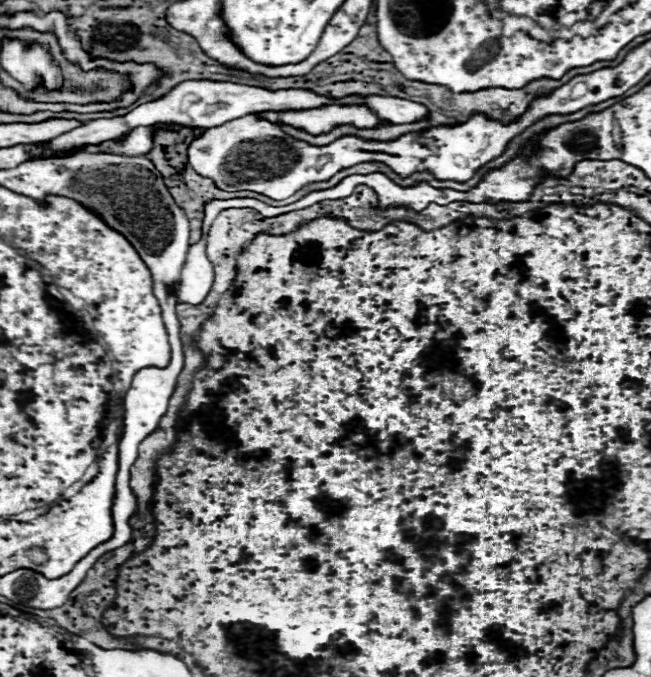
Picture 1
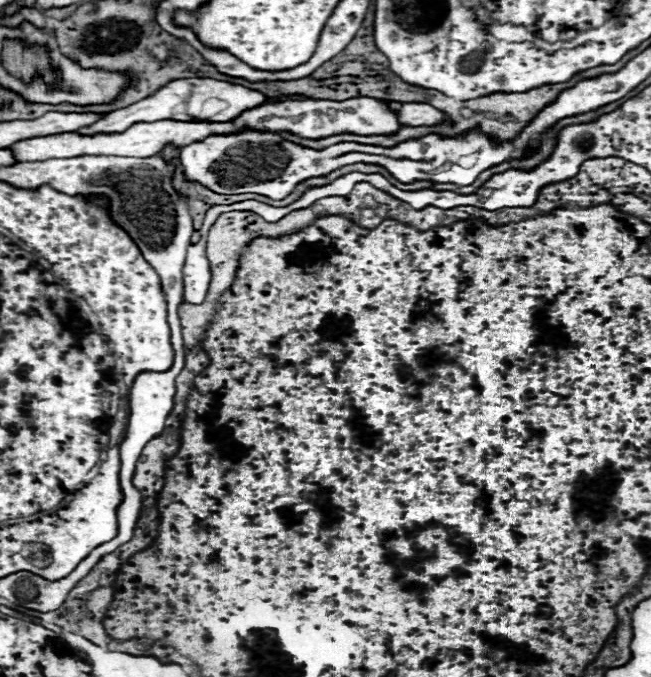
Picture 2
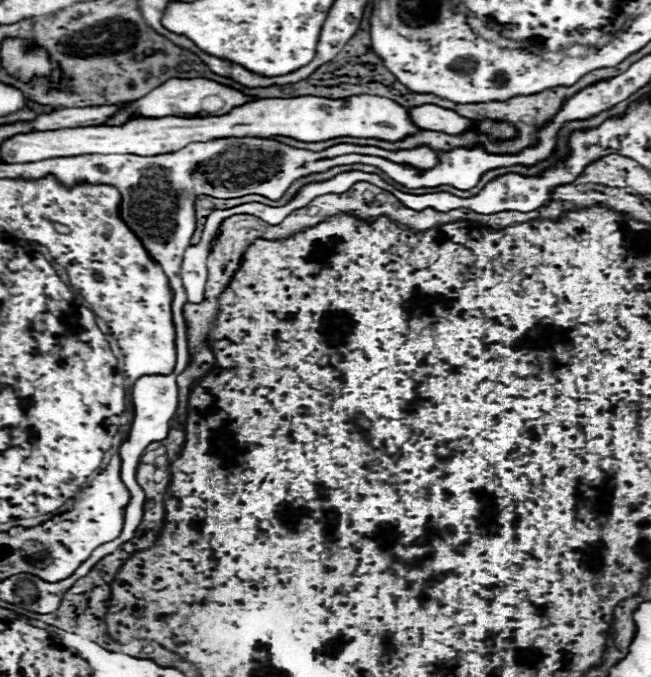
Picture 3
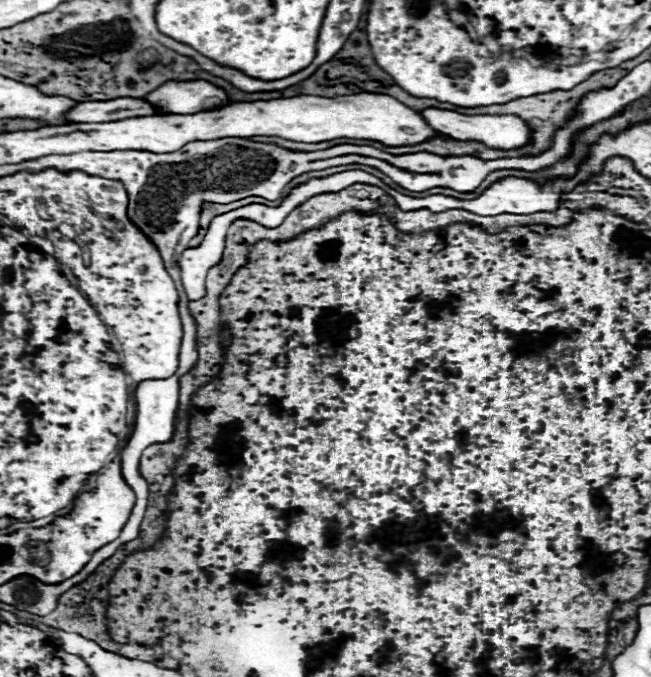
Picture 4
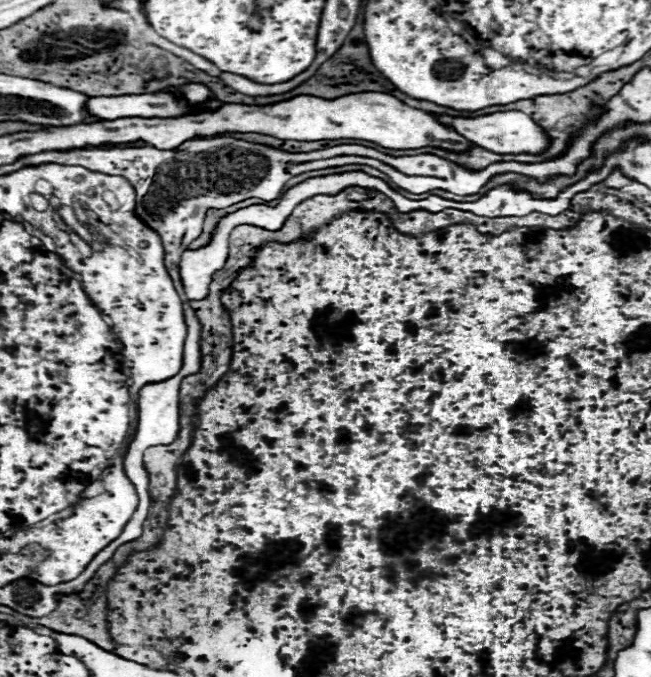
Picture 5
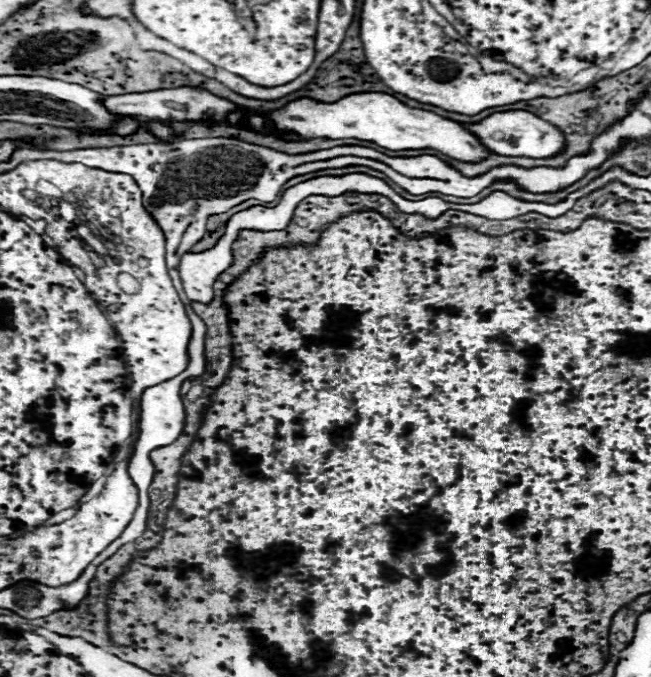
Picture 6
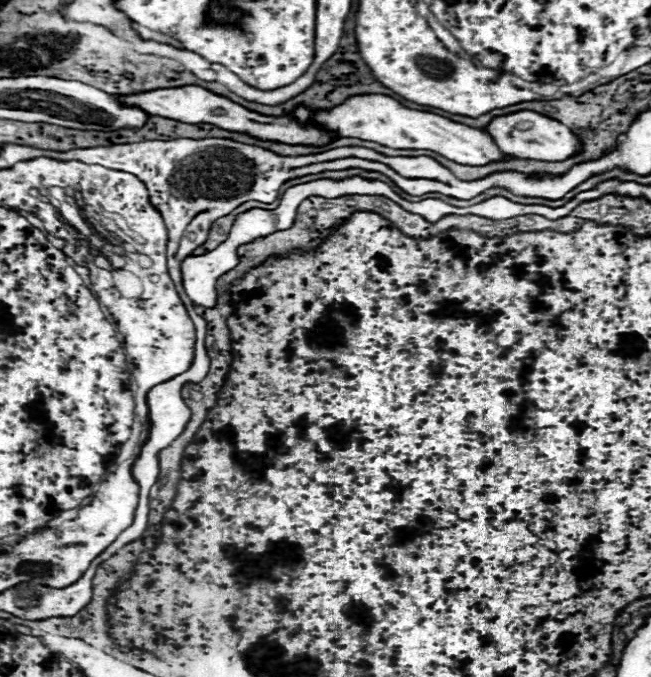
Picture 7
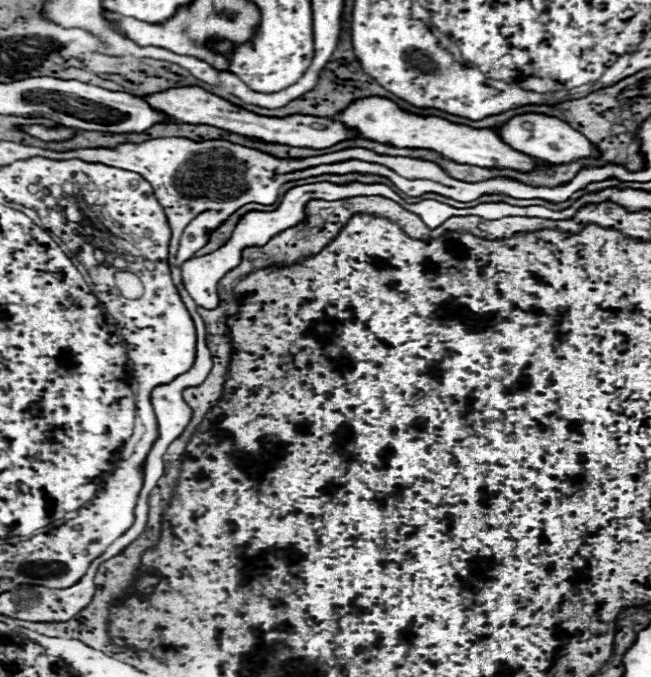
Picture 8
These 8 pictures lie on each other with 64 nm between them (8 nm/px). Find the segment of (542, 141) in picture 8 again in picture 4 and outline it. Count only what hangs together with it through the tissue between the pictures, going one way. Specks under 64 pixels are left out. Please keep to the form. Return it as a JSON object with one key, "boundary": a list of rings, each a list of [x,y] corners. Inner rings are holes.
{"boundary":[[[426,108],[422,110],[422,116],[426,118],[426,122],[436,128],[438,132],[452,136],[456,140],[474,140],[474,142],[482,142],[488,148],[494,150],[512,150],[512,148],[522,148],[526,146],[532,136],[530,136],[530,126],[526,124],[526,120],[518,118],[518,116],[464,116],[458,112],[450,112],[450,110],[436,110],[436,108]]]}

